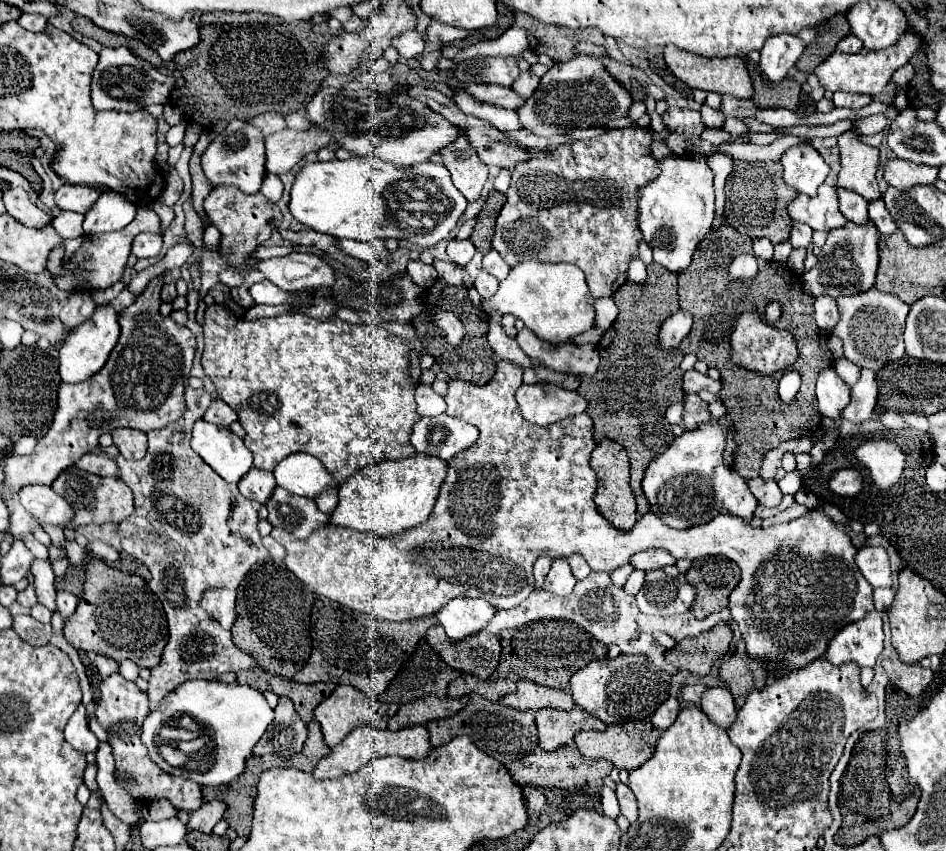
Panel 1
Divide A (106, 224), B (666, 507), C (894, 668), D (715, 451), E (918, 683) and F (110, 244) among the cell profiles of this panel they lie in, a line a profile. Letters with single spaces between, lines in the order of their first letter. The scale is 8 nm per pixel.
A
B D
C E
F

